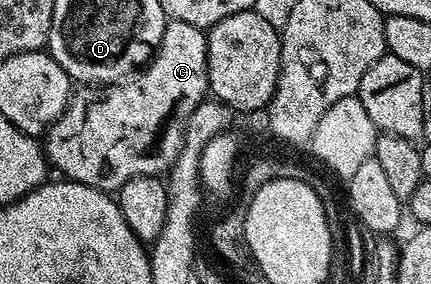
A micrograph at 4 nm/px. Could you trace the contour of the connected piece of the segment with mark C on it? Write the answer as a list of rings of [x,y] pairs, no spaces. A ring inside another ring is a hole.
[[[172,20],[166,21],[165,31],[161,37],[161,43],[157,45],[157,49],[151,61],[140,72],[134,73],[128,80],[122,81],[120,84],[110,84],[108,86],[85,86],[84,88],[70,97],[67,108],[54,122],[52,122],[43,135],[43,149],[46,159],[54,171],[58,170],[58,175],[64,176],[68,181],[78,182],[79,184],[87,184],[96,190],[103,190],[106,192],[116,192],[121,189],[123,184],[127,184],[127,180],[131,180],[135,176],[151,176],[156,174],[158,176],[164,175],[172,166],[174,160],[177,158],[177,153],[181,151],[182,139],[177,138],[161,138],[157,142],[157,137],[161,134],[161,129],[165,126],[165,121],[169,117],[181,118],[186,117],[187,111],[192,112],[199,102],[206,101],[209,94],[209,77],[207,76],[207,40],[205,39],[206,31],[201,30],[195,24],[183,24],[182,22],[175,22]],[[180,102],[185,102],[186,110],[183,107],[177,106]]]

